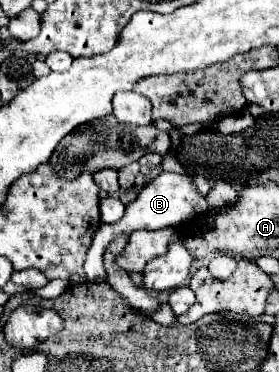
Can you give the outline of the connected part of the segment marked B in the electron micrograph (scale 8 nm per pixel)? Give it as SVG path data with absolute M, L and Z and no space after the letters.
M160 172L158 176L154 176L136 196L134 202L130 202L126 206L124 216L116 222L116 224L100 224L100 228L94 234L94 242L88 250L86 262L84 262L84 270L88 274L90 282L104 282L104 262L102 262L102 254L108 248L108 244L118 238L118 236L130 236L136 230L160 230L160 228L168 228L168 226L178 226L178 224L186 224L188 220L204 214L208 210L208 204L204 200L204 196L196 190L196 186L192 184L190 176L186 174L172 174L172 172Z

